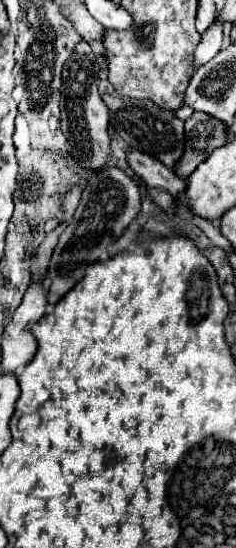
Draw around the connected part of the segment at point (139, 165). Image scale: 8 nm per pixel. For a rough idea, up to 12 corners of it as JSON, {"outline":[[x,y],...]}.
{"outline":[[127,149],[127,163],[149,187],[173,197],[185,179],[147,153]]}

